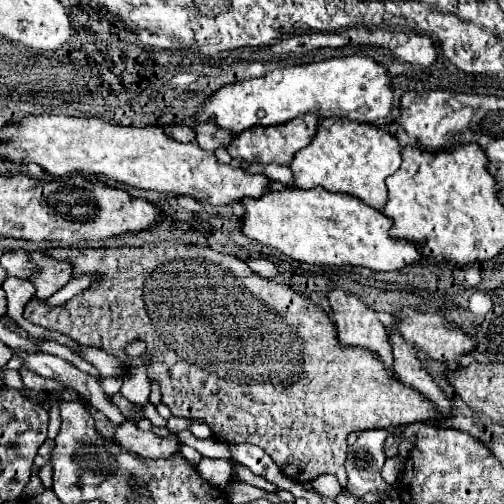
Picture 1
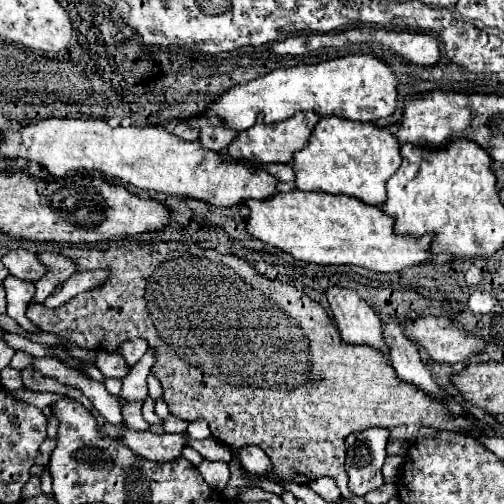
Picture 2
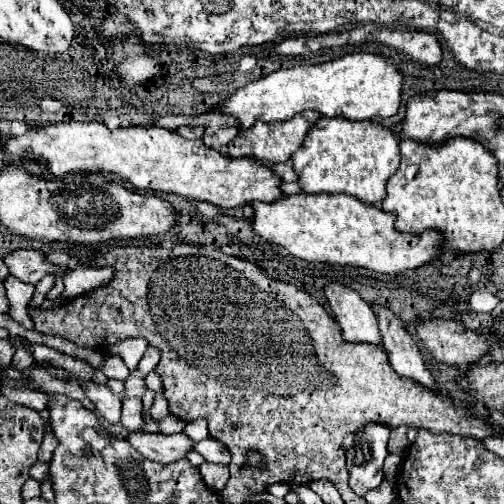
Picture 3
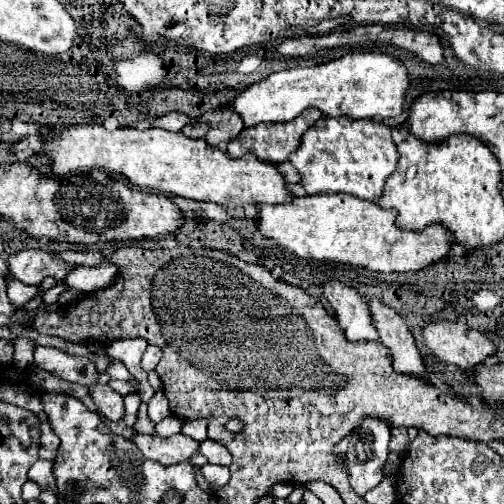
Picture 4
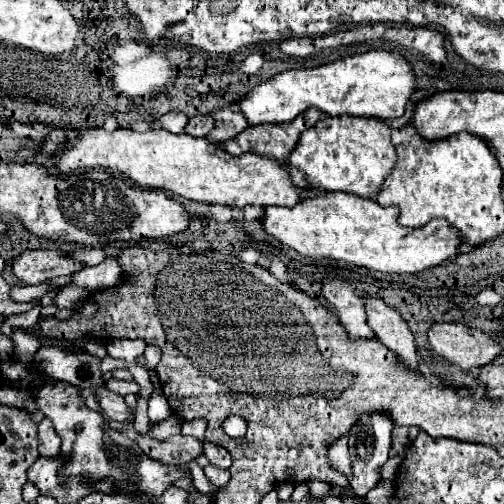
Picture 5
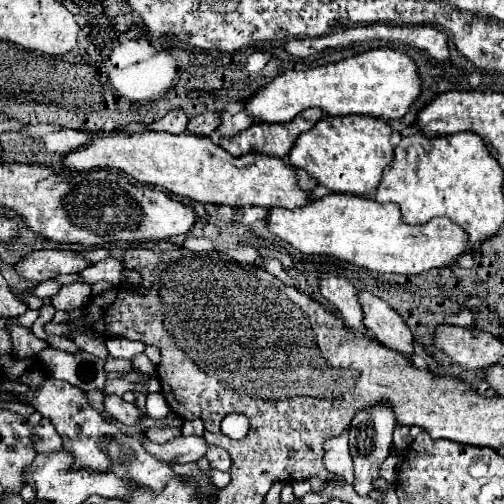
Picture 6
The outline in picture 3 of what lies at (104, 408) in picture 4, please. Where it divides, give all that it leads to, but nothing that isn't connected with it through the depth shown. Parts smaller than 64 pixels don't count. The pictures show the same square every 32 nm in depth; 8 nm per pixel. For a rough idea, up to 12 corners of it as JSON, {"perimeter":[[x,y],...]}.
{"perimeter":[[78,382],[100,416],[120,422],[120,394],[96,382]]}

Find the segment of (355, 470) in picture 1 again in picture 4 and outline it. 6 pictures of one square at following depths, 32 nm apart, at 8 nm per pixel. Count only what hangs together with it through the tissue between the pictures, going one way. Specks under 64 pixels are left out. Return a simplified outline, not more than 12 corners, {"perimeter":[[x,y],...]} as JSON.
{"perimeter":[[364,418],[348,446],[358,496],[380,484],[390,422]]}

